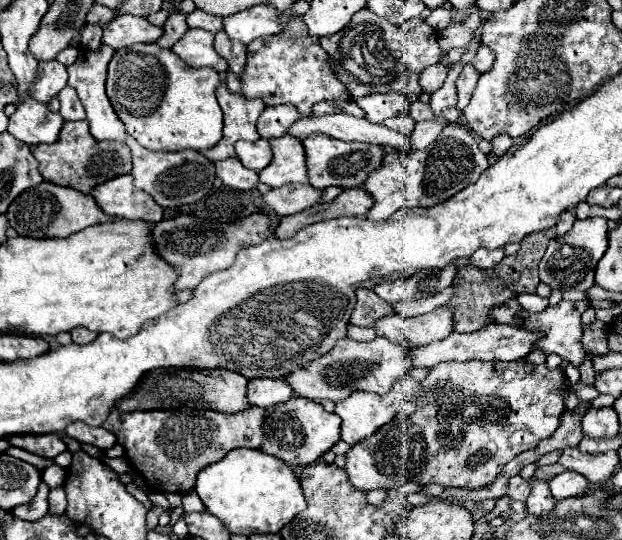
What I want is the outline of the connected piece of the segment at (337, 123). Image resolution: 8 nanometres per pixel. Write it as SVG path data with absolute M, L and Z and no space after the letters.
M324 114L324 116L306 116L296 120L288 134L306 140L310 134L326 134L344 142L374 142L380 146L394 146L400 150L410 150L410 138L400 132L386 128L384 124L372 124L366 118L354 118L350 114Z

